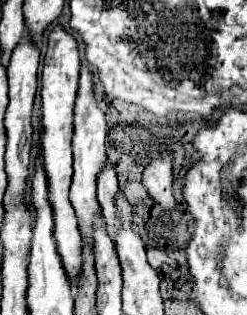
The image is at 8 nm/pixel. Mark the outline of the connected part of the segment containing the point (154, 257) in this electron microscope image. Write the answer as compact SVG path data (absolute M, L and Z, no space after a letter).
M150 245L150 249L148 249L148 261L150 261L150 265L152 265L154 269L158 269L160 265L168 263L170 259L168 259L162 251L158 251L158 249L156 249L156 245Z

